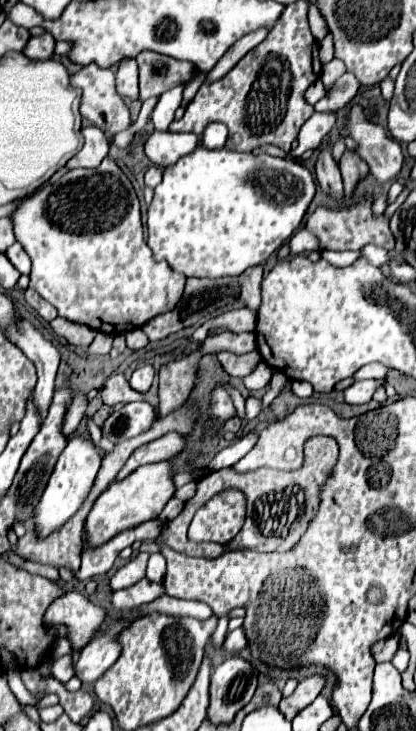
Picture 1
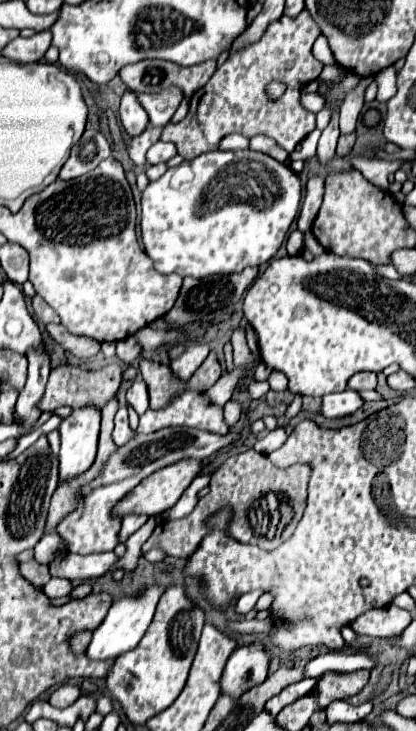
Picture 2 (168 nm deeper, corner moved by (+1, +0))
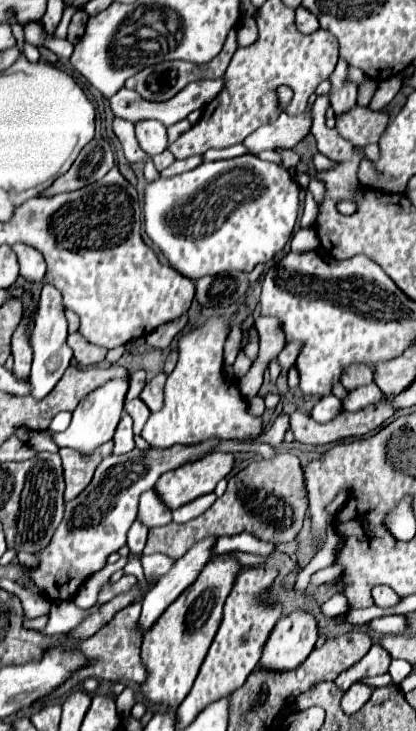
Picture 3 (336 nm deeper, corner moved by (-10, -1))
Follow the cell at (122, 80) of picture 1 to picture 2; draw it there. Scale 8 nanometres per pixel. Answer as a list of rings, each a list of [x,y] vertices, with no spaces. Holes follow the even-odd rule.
[[[126,90],[122,96],[120,120],[122,120],[122,128],[128,136],[140,136],[148,126],[148,114],[144,112],[144,108],[140,108],[134,92],[130,92],[130,90]]]

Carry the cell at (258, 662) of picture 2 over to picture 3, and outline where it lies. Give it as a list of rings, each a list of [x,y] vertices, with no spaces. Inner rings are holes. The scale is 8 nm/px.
[[[295,611],[289,617],[281,617],[271,631],[257,669],[263,671],[287,671],[295,669],[313,651],[317,641],[317,623],[309,613]]]

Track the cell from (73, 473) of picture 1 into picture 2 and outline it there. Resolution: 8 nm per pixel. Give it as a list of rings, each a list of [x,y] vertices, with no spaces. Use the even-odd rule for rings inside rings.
[[[74,408],[68,418],[64,418],[58,426],[62,448],[60,448],[60,480],[68,480],[80,472],[86,472],[94,458],[98,446],[98,432],[100,432],[100,408]]]

